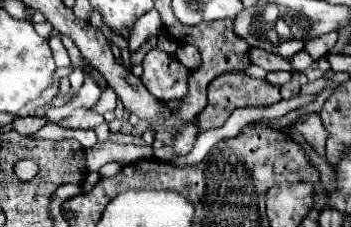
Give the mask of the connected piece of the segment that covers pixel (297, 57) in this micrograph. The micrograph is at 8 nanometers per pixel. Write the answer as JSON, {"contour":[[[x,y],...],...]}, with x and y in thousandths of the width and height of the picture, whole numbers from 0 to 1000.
{"contour":[[[860,220],[823,256],[823,269],[832,282],[838,313],[863,313],[892,282],[886,247],[869,220]]]}

